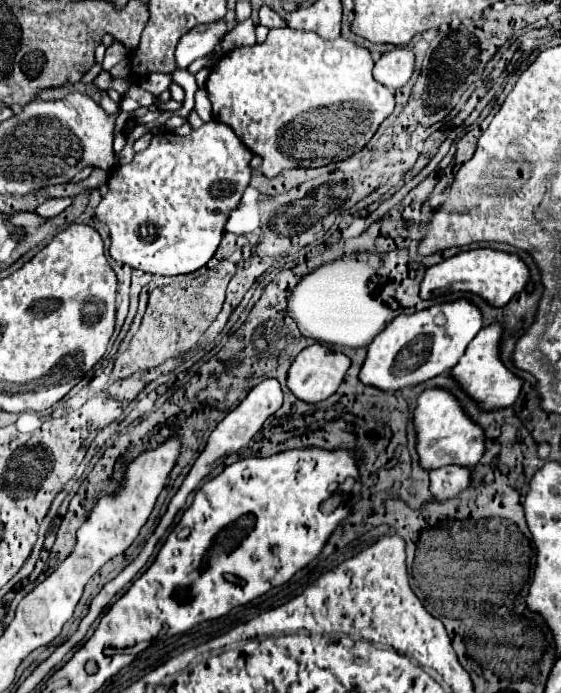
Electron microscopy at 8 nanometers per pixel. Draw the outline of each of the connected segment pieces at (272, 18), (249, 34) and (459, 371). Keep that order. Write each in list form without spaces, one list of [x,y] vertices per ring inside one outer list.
[[[267,5],[261,7],[259,19],[261,19],[261,25],[265,25],[265,27],[269,27],[269,29],[273,29],[273,27],[285,27],[285,25],[287,25],[285,19],[279,17],[279,15],[277,15],[273,9],[269,9]]]
[[[251,19],[239,23],[219,43],[221,51],[225,51],[225,53],[231,51],[231,49],[235,49],[235,47],[245,47],[245,45],[255,45],[255,23]]]
[[[495,321],[487,327],[483,327],[477,337],[469,343],[469,347],[465,349],[463,357],[459,359],[459,363],[451,369],[451,373],[457,377],[457,381],[463,385],[463,389],[475,399],[479,401],[479,405],[483,409],[493,409],[493,407],[509,407],[517,401],[521,389],[523,389],[523,379],[517,377],[515,373],[509,371],[509,367],[503,363],[501,359],[501,341],[503,341],[503,333],[505,327],[503,323]]]

